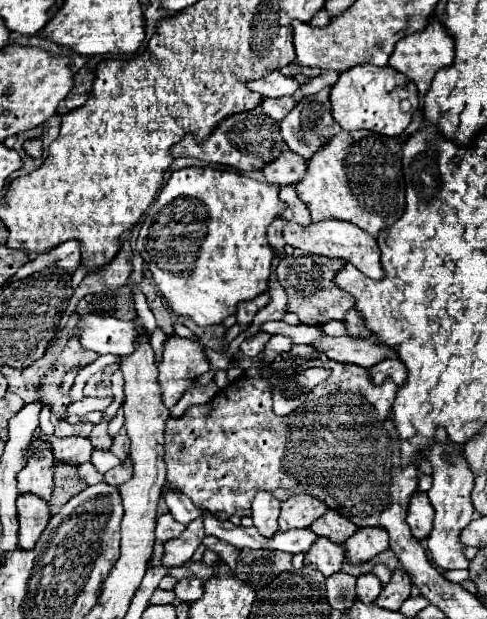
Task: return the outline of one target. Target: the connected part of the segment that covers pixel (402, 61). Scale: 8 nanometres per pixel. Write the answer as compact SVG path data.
M431 16L431 22L421 32L405 36L397 42L389 58L389 66L411 78L417 84L419 96L423 98L430 88L435 72L453 64L453 52L455 52L455 40L447 32L445 24L439 22L437 16Z

